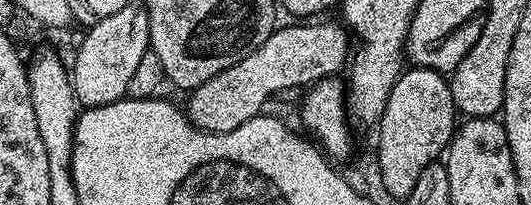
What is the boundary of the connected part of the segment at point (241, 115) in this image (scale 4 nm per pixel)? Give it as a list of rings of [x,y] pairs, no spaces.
[[[291,24],[295,25],[276,28],[269,39],[265,39],[253,55],[245,55],[241,63],[233,63],[233,67],[190,90],[188,97],[191,98],[185,104],[187,120],[206,133],[228,133],[241,127],[241,123],[249,123],[249,119],[260,116],[267,97],[274,93],[283,93],[286,89],[302,90],[321,79],[342,74],[342,69],[344,72],[348,68],[353,41],[342,24]]]

